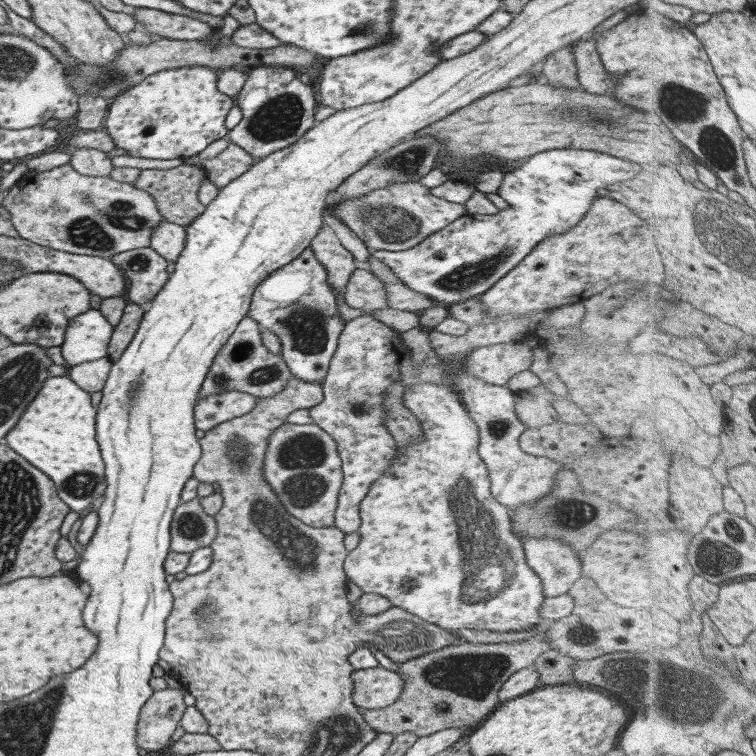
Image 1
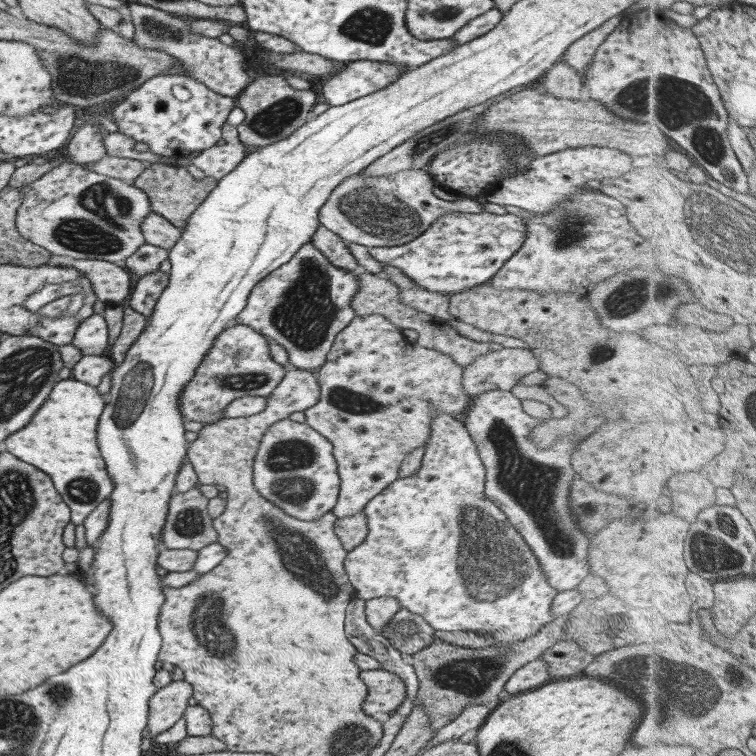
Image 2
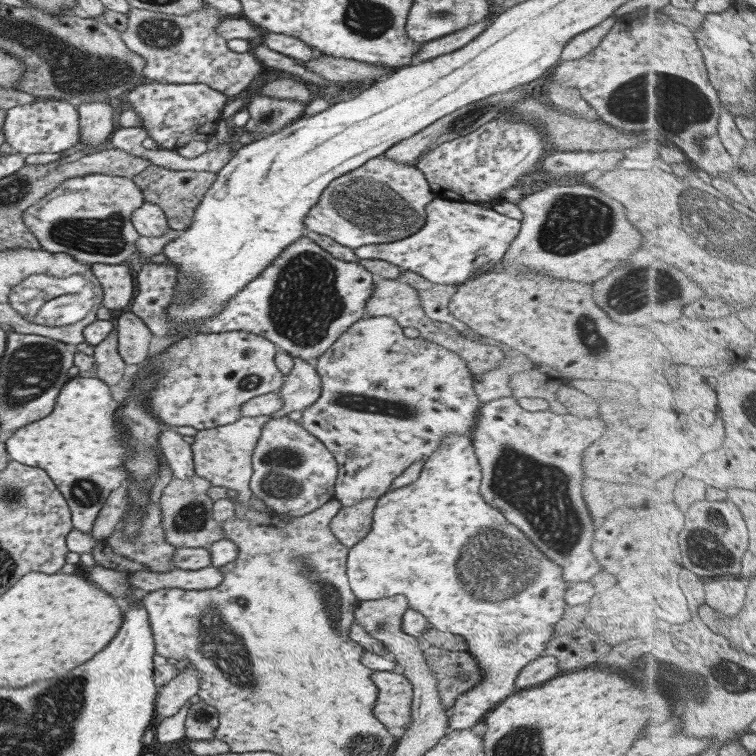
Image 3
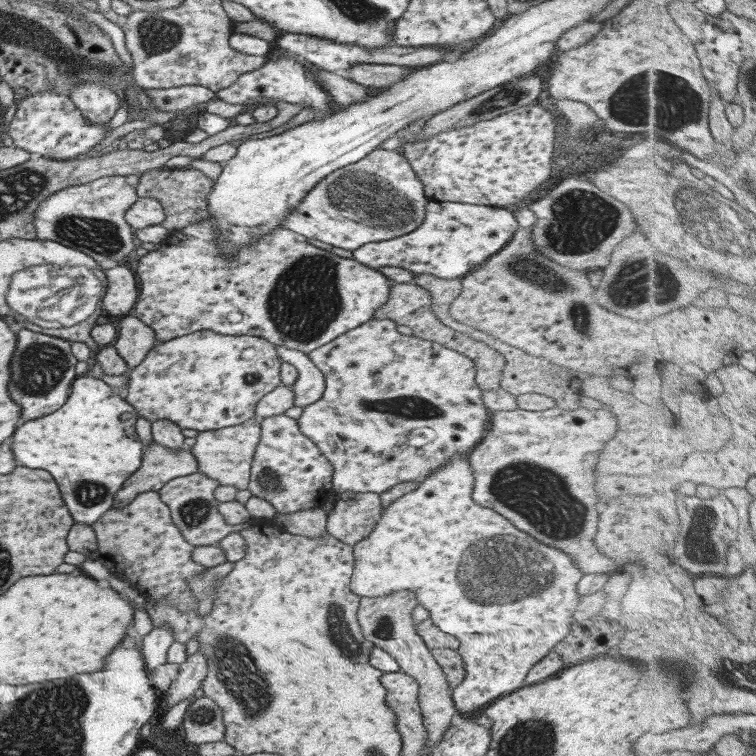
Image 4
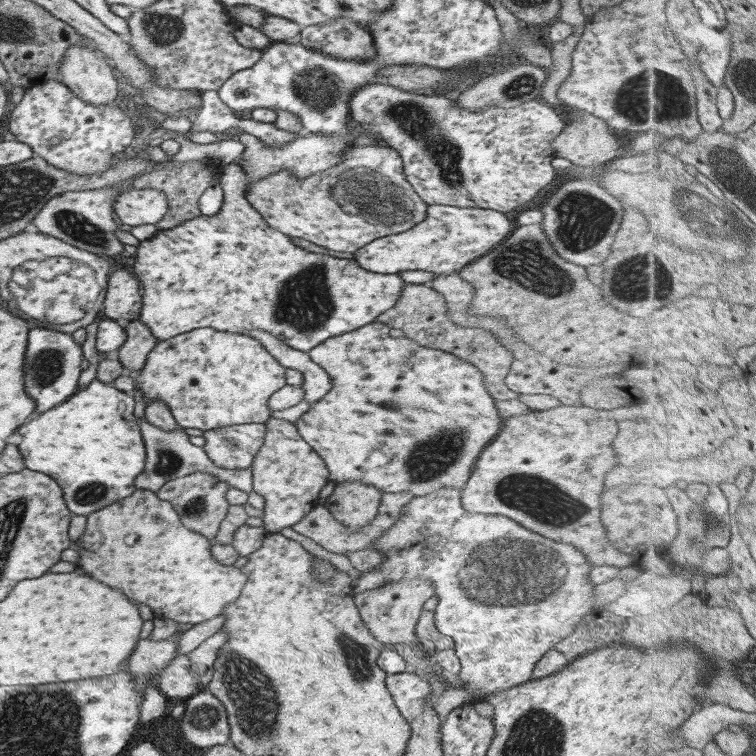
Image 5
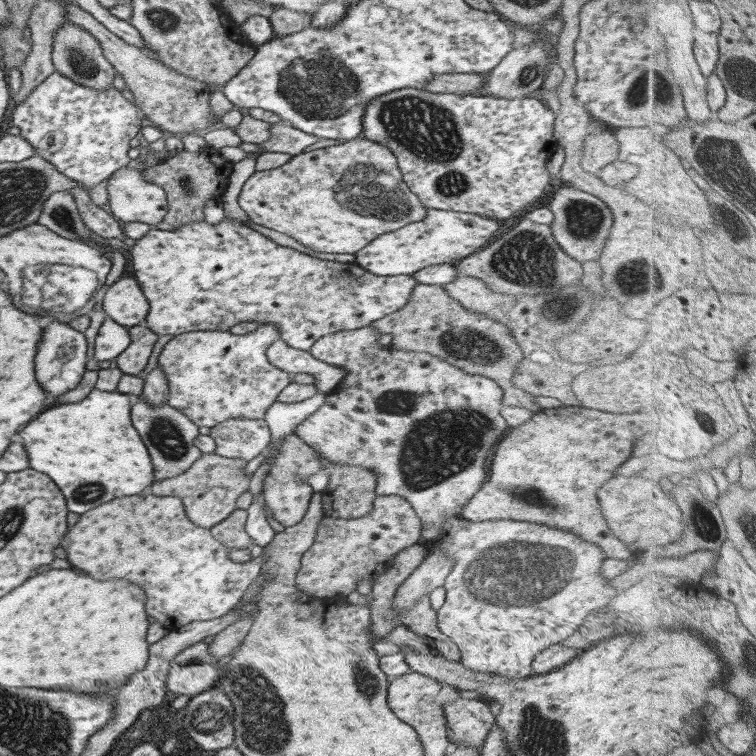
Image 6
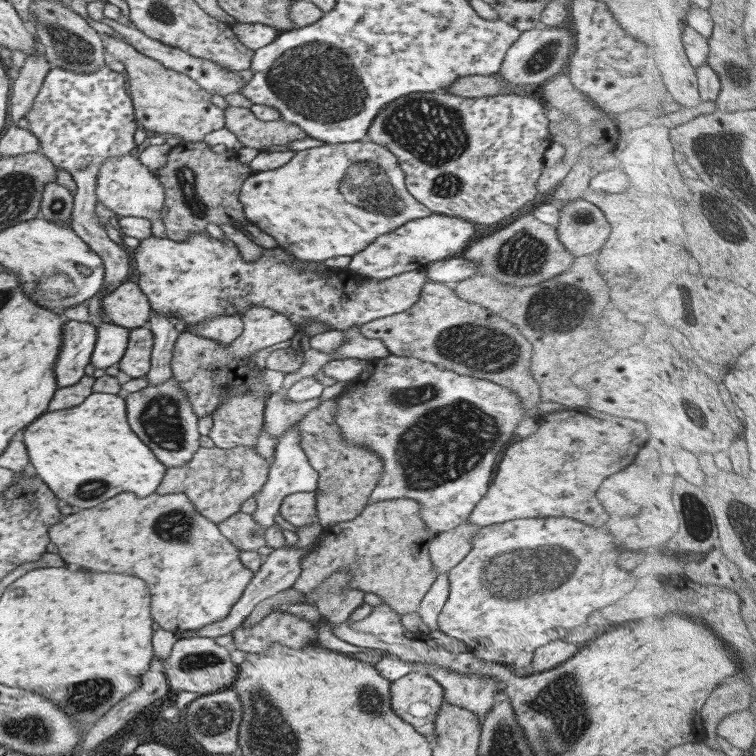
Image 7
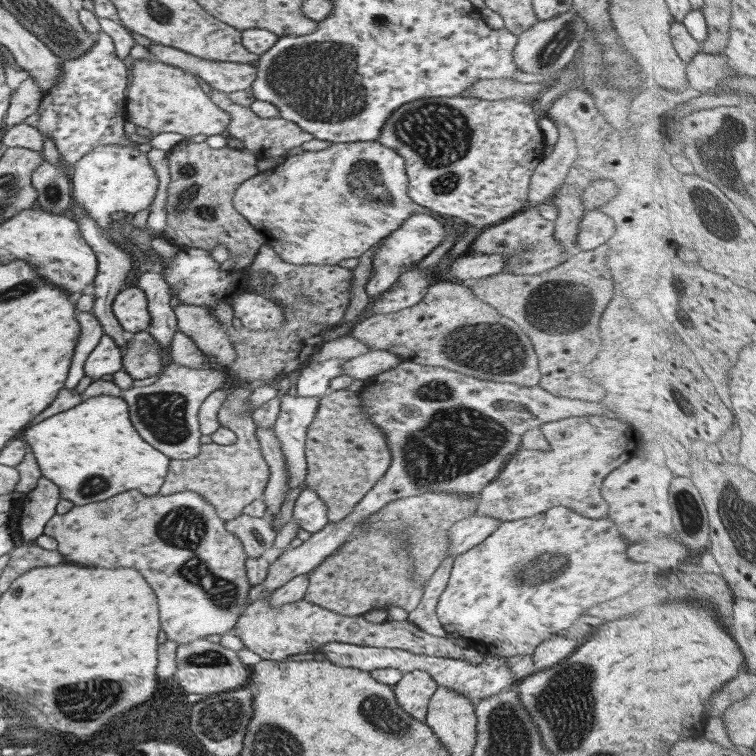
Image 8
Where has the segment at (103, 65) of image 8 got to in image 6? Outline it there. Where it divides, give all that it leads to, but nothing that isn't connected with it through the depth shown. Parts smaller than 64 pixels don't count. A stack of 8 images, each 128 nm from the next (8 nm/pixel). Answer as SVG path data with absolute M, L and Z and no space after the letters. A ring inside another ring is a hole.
M53 71L27 94L23 102L16 104L11 114L11 124L19 128L19 137L33 147L35 154L52 164L58 173L79 182L83 189L93 188L95 184L106 180L115 170L129 163L127 150L129 141L140 132L141 113L133 103L121 95L114 87L91 89L71 81L71 79Z

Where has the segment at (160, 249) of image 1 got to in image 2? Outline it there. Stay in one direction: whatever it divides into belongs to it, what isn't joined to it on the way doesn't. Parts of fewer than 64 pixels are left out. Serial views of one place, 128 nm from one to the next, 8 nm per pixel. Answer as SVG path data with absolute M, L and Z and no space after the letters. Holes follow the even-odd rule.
M149 211L147 216L141 219L141 234L145 243L169 250L175 241L179 240L181 229L175 228L159 214Z

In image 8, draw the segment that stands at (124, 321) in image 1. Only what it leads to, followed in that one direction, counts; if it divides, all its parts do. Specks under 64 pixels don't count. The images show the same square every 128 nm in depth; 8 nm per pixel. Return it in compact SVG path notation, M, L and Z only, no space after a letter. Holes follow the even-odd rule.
M146 330L132 333L131 336L122 356L123 371L134 380L158 376L165 366L158 341Z

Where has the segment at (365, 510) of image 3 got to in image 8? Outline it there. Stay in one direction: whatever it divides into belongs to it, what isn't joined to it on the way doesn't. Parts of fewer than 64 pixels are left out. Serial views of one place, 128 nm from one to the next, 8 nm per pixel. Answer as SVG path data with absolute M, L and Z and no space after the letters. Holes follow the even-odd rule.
M329 390L320 397L313 420L306 428L305 489L315 493L327 507L327 522L341 521L381 479L391 462L383 431L364 412L359 392Z

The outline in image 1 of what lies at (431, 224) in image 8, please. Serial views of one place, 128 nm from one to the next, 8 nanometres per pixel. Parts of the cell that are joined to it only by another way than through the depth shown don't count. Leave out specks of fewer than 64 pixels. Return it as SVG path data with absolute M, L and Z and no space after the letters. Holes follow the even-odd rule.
M560 148L538 152L525 157L525 162L518 168L502 175L496 193L507 202L507 209L498 210L495 214L459 216L410 249L397 252L376 250L371 251L370 256L387 265L409 289L439 302L442 306L448 306L486 291L547 235L563 233L575 227L575 223L591 206L591 201L597 197L597 188L607 188L615 182L629 181L637 176L638 170L638 164L633 161L586 149Z

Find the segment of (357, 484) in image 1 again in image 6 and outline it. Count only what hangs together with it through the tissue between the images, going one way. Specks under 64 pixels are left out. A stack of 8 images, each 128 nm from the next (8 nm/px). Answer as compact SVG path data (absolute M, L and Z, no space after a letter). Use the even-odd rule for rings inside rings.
M368 325L355 330L332 332L315 340L308 351L309 355L325 364L343 368L347 372L347 375L337 383L337 386L334 386L331 392L326 394L323 405L319 406L316 412L313 412L313 414L307 416L303 422L299 423L294 434L309 445L318 455L325 457L325 459L331 461L331 463L362 466L362 468L373 473L376 479L376 496L397 495L407 500L407 502L411 504L411 508L413 508L415 514L417 514L417 518L420 520L420 535L416 542L419 545L425 545L429 540L433 540L433 538L439 534L439 530L441 530L441 526L443 526L443 522L445 522L447 518L461 517L461 508L469 502L469 498L471 498L471 496L481 488L481 484L485 482L487 461L492 453L493 446L499 442L509 428L507 421L500 415L503 408L503 391L490 379L483 376L463 373L461 370L451 367L447 362L435 356L430 356L423 352L397 351L391 347L390 344L385 347L379 347L378 338L379 332Z

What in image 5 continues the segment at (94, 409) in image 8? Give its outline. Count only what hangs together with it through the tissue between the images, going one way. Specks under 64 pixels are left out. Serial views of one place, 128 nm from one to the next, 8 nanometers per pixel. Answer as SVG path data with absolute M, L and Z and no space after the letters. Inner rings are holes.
M91 380L85 390L76 389L69 400L43 412L39 418L23 424L17 432L21 442L17 444L23 457L23 465L28 470L43 472L51 476L63 490L65 506L72 515L87 516L100 508L113 504L129 496L135 476L142 474L145 462L145 449L140 435L138 421L133 417L134 401L132 396L103 382Z

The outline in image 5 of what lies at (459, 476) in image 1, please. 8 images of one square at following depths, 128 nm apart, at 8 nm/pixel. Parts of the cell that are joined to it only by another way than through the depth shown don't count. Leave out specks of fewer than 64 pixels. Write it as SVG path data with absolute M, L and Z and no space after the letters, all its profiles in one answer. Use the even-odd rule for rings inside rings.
M439 488L439 490L425 494L425 496L412 496L411 500L401 508L401 514L397 516L397 520L385 532L381 532L381 536L367 548L381 553L381 564L375 570L362 572L358 578L350 582L350 586L354 594L413 577L423 577L433 581L433 595L437 599L437 604L432 611L434 625L441 634L450 636L454 642L454 653L460 662L458 677L461 679L461 688L466 692L467 703L472 704L475 701L484 700L487 693L496 693L528 681L535 663L543 656L543 653L553 649L559 640L569 636L578 624L585 622L587 614L591 612L593 606L594 586L587 579L592 566L585 561L581 551L575 549L573 545L547 539L547 537L533 533L507 517L465 512L461 508L461 492L461 490L453 490L453 488Z

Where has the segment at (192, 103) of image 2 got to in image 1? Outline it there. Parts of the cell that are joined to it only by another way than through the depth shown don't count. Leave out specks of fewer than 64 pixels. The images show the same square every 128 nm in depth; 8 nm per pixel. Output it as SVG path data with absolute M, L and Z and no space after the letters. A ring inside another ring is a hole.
M181 66L147 75L113 98L103 120L106 134L129 156L171 160L196 155L228 132L224 120L234 101L217 92L217 75L218 69L209 66Z

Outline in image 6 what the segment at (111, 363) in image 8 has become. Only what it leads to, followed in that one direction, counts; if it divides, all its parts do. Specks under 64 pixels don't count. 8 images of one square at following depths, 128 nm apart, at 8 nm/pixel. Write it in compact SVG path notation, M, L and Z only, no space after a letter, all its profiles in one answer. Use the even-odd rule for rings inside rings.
M105 318L99 326L95 336L94 358L101 362L102 360L114 361L119 354L130 344L130 337L126 327Z

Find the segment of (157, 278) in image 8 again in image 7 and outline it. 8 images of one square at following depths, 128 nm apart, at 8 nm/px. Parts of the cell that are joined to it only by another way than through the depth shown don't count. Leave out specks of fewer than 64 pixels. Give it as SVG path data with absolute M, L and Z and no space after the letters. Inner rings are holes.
M152 311L146 322L147 330L151 330L153 336L152 350L150 353L150 368L145 376L147 384L155 385L163 383L172 377L170 368L173 357L173 348L179 333L175 330L174 319L165 317L157 311Z

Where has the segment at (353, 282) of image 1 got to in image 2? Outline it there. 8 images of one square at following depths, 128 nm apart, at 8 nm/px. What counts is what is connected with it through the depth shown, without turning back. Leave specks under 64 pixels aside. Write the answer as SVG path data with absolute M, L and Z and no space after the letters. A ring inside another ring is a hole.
M358 270L356 276L357 292L353 294L353 298L349 302L351 309L355 311L355 315L381 315L397 328L410 328L411 330L415 330L417 335L419 335L415 342L416 345L447 354L461 368L469 367L478 357L502 348L499 344L491 344L491 346L485 344L485 342L474 344L474 341L459 335L447 322L442 322L440 319L435 319L428 314L419 312L405 305L405 303L401 303L399 301L399 289L397 289L397 285L382 275L375 275Z

